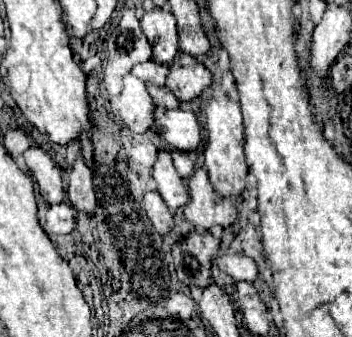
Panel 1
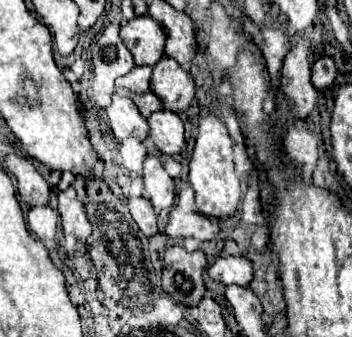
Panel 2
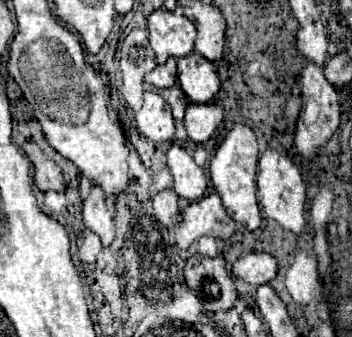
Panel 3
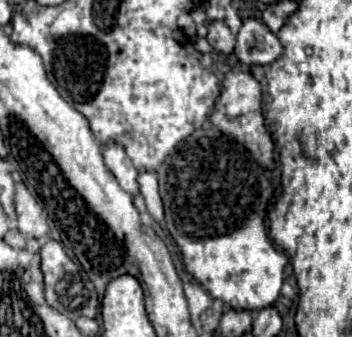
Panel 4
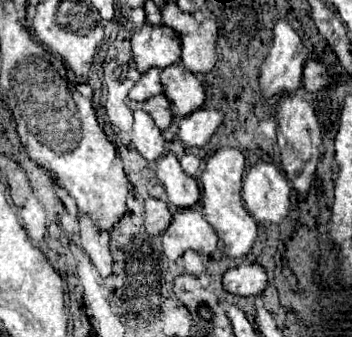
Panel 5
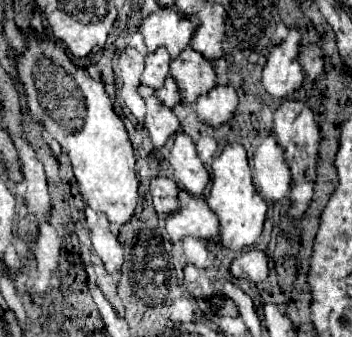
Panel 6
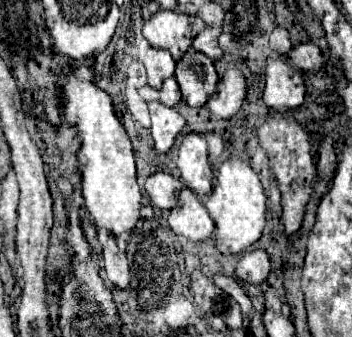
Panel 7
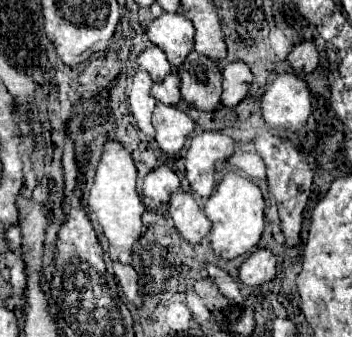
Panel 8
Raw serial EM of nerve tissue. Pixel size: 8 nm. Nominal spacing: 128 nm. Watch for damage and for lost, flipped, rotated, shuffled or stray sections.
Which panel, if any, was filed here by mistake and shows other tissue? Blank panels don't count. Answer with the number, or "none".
4

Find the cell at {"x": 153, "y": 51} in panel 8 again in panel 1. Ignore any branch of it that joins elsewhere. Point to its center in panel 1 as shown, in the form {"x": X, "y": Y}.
{"x": 155, "y": 73}

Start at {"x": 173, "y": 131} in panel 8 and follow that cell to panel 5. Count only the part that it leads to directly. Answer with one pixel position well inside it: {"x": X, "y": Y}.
{"x": 147, "y": 138}

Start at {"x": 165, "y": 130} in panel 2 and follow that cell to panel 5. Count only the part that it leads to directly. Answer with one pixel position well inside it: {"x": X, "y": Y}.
{"x": 196, "y": 129}

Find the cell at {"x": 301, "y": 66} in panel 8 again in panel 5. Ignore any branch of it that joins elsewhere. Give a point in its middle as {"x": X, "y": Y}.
{"x": 316, "y": 76}

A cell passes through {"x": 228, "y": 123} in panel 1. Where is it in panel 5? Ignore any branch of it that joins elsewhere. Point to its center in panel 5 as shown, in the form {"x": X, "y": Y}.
{"x": 222, "y": 181}

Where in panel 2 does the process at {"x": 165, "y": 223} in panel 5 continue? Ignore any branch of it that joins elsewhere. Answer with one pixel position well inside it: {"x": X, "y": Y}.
{"x": 142, "y": 210}

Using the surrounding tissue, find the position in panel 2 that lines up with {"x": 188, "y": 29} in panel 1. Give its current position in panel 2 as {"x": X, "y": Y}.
{"x": 170, "y": 36}

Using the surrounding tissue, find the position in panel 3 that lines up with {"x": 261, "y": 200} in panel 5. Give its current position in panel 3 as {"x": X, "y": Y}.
{"x": 274, "y": 190}

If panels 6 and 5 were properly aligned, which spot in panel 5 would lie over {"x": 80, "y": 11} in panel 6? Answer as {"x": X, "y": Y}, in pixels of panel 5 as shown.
{"x": 71, "y": 29}

